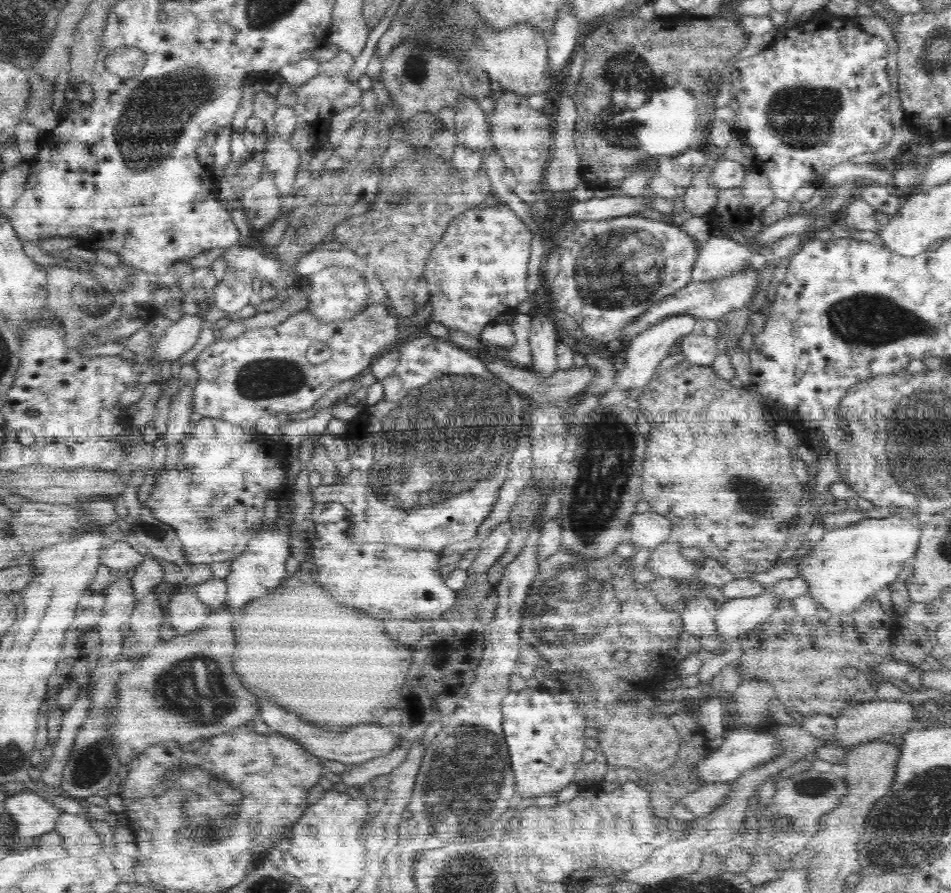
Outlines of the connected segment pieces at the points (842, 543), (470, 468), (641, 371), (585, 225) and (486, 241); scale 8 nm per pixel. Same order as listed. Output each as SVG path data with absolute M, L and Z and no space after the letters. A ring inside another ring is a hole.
M902 507L903 513L886 513L886 518L884 519L864 519L862 522L858 522L856 524L851 524L845 526L844 528L839 528L836 530L825 531L823 537L820 541L817 542L815 546L812 546L812 549L808 554L802 556L800 560L795 562L796 566L798 566L798 574L802 580L805 580L808 585L807 595L810 598L814 598L815 606L817 608L823 608L827 610L831 614L852 614L852 612L856 612L856 610L860 609L860 606L864 605L864 602L870 600L877 595L879 595L879 591L882 590L884 586L891 584L893 581L898 578L898 573L903 569L903 564L907 562L913 561L914 553L916 549L919 547L919 540L921 535L921 526L922 522L919 521L918 515L914 515L910 508Z
M427 331L410 337L402 346L395 370L380 381L383 399L348 422L348 429L354 434L354 438L345 439L352 472L346 477L346 482L312 489L312 500L344 505L352 521L348 537L358 542L386 540L388 544L410 550L424 548L431 551L434 546L430 548L430 544L436 544L436 536L448 536L448 544L470 540L498 500L508 476L508 462L512 460L517 442L520 442L524 424L520 392L488 371L480 354L461 349ZM386 438L404 438L404 442L386 442ZM424 534L434 534L432 542L426 542Z
M675 315L652 324L648 330L638 334L623 348L623 357L626 357L626 360L623 360L624 362L618 367L613 378L614 389L624 390L627 393L629 390L643 388L647 382L650 382L656 366L677 348L678 343L686 334L690 334L695 321L696 319L690 315Z
M624 215L598 221L583 221L582 223L572 223L570 220L568 220L568 222L563 221L558 235L559 237L558 240L556 240L556 244L561 255L559 269L553 283L548 288L553 310L562 311L568 314L568 316L571 316L580 328L579 332L582 333L581 336L585 337L586 342L588 342L588 344L595 342L595 344L600 347L604 345L615 346L618 338L621 336L621 330L624 326L630 322L634 322L636 318L640 318L640 316L642 316L648 308L652 308L656 302L660 302L663 298L674 294L677 290L684 288L684 286L690 283L694 263L696 262L697 256L700 254L700 244L690 238L688 234L684 233L680 227L670 225L670 223L667 222L651 220L648 216L642 218L642 216Z
M506 205L494 208L474 208L460 214L448 224L444 237L428 257L424 277L428 280L430 305L433 312L429 321L455 328L478 338L486 326L496 323L500 315L516 314L516 307L528 293L528 264L530 264L532 233L522 220Z

